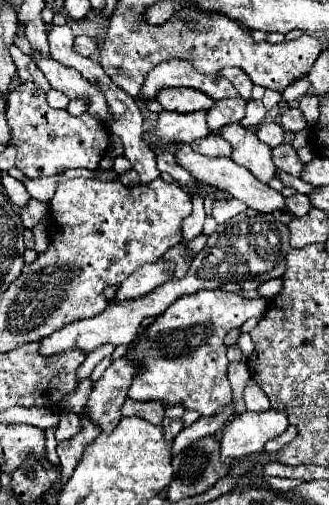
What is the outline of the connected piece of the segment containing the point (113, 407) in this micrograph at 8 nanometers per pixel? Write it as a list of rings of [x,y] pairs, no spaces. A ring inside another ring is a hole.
[[[129,358],[113,360],[111,366],[105,370],[105,374],[93,384],[91,396],[85,404],[87,416],[97,424],[97,428],[103,434],[109,434],[115,430],[119,420],[123,418],[119,408],[127,398],[127,388],[133,378],[133,364]]]

